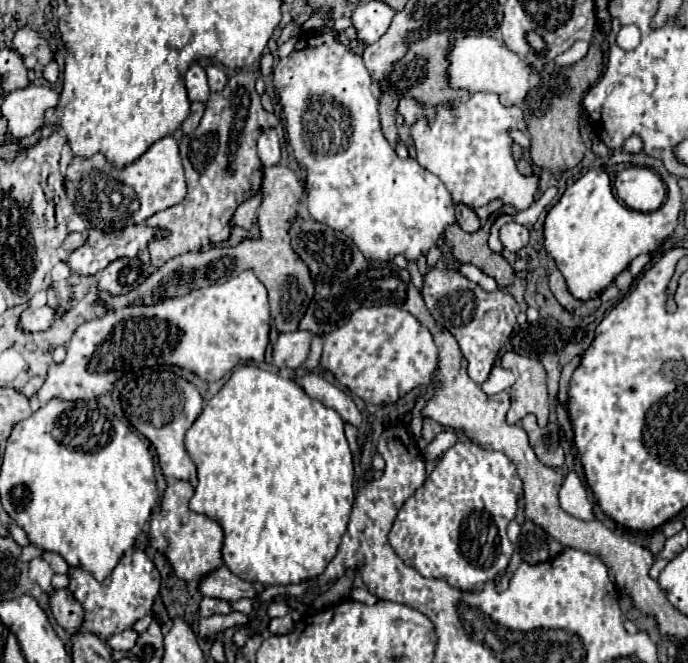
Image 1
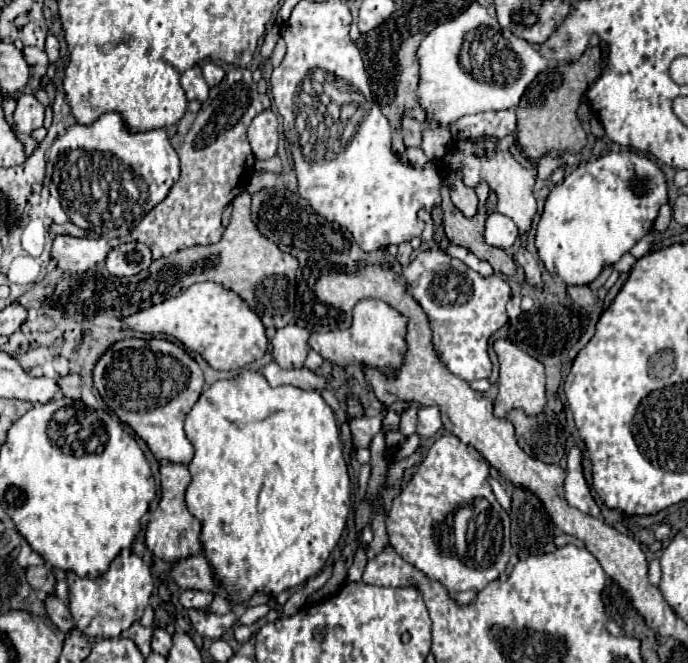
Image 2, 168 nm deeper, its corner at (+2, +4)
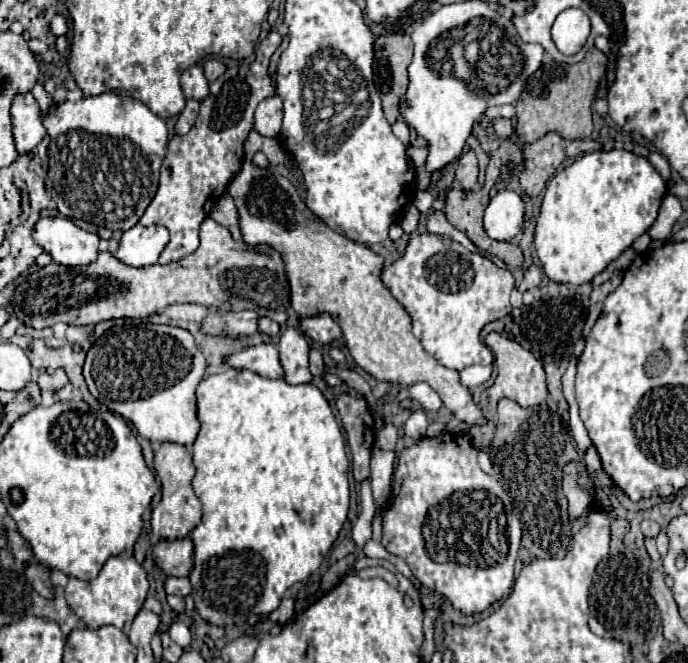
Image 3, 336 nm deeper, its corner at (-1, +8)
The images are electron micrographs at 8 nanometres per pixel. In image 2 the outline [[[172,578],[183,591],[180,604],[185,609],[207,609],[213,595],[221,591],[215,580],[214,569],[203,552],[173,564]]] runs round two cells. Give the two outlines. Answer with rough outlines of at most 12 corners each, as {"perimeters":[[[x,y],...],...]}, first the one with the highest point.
{"perimeters":[[[203,552],[173,564],[182,591],[221,591]],[[184,590],[180,604],[185,609],[204,610],[213,595],[201,590]]]}

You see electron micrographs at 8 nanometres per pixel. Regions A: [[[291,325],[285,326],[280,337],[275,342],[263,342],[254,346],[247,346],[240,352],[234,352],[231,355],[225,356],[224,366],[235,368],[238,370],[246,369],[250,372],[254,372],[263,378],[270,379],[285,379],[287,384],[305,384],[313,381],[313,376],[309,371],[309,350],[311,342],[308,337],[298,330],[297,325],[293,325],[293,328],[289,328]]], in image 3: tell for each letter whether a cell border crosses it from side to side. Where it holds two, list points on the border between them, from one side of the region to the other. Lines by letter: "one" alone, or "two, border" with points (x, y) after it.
A: two, border (276, 343), (279, 361), (283, 378)

